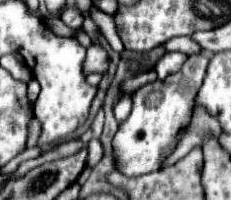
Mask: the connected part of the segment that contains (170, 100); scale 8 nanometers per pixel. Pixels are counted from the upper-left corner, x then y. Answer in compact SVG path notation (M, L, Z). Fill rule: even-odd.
M208 52L192 54L186 58L184 66L176 74L170 74L164 82L156 80L134 92L132 112L120 124L114 136L114 156L124 176L134 178L134 176L142 176L146 172L154 172L160 168L164 156L170 154L180 128L184 128L188 122L190 110L192 110L192 98L202 86L210 60L212 60L212 54Z

